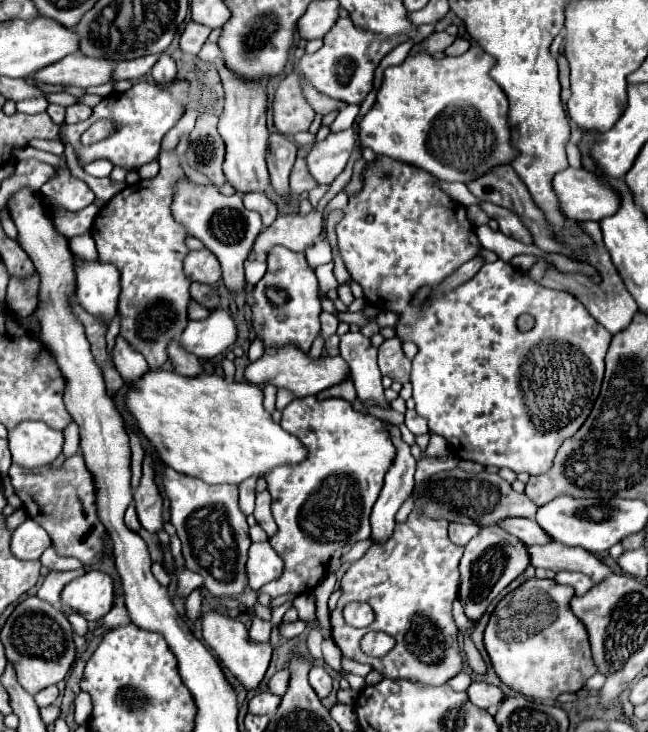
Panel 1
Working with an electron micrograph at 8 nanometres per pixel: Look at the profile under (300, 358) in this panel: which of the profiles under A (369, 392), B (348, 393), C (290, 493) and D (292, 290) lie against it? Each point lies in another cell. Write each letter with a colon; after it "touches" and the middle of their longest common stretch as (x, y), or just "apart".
A: touches (347, 363)
B: touches (333, 386)
C: touches (306, 396)
D: touches (287, 344)

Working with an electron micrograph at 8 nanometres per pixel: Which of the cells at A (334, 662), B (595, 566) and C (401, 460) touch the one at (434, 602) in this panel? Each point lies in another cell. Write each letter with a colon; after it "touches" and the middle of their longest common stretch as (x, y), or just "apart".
A: touches (337, 647)
B: apart
C: touches (388, 537)

